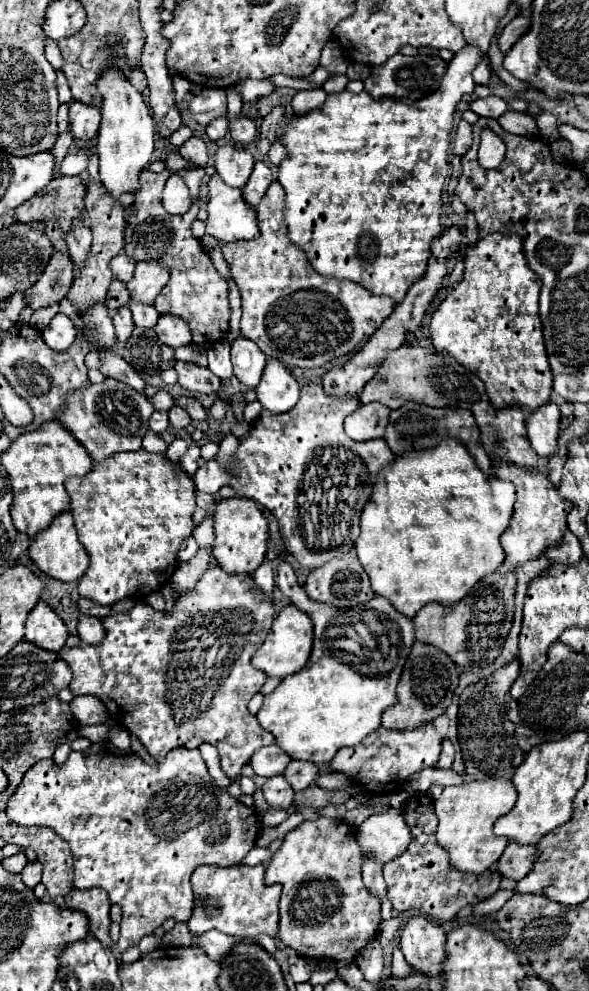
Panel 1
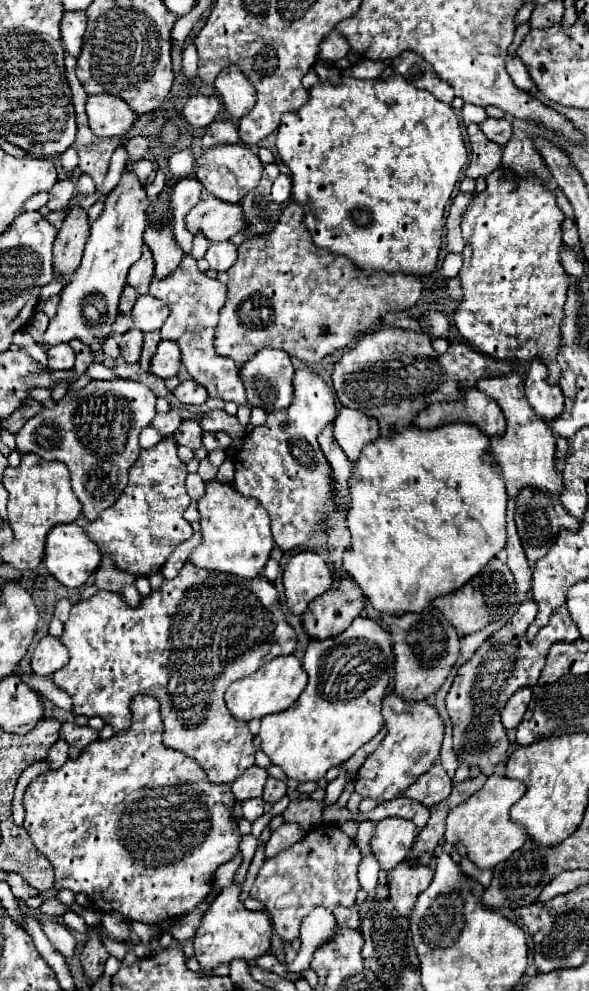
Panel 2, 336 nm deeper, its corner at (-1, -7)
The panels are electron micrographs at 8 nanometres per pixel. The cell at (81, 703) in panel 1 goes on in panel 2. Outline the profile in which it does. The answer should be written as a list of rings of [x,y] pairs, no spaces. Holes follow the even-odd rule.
[[[63,723],[61,727],[61,733],[59,733],[59,739],[65,739],[71,747],[77,747],[77,749],[85,749],[85,745],[93,743],[99,739],[99,731],[95,731],[93,727],[89,725],[77,725],[77,723]]]

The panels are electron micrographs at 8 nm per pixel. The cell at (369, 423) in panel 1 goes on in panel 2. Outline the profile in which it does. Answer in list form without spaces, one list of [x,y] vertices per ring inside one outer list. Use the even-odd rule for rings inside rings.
[[[343,407],[335,419],[335,439],[349,457],[349,461],[355,463],[359,459],[361,449],[367,443],[379,439],[379,423],[377,419],[361,411]]]

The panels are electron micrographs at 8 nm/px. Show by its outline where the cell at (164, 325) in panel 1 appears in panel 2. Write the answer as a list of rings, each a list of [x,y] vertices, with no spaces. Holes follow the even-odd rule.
[[[161,341],[157,347],[157,353],[151,361],[151,373],[161,379],[169,379],[169,377],[177,375],[179,367],[181,367],[181,351],[177,349],[177,343]]]

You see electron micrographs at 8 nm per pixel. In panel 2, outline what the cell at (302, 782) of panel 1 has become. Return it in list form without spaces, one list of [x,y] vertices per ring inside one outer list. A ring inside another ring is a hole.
[[[273,777],[267,779],[267,783],[265,783],[265,791],[263,791],[263,799],[265,799],[267,803],[277,803],[281,797],[285,797],[285,793],[287,793],[287,785],[285,785],[285,781],[281,781],[281,779],[273,779]]]

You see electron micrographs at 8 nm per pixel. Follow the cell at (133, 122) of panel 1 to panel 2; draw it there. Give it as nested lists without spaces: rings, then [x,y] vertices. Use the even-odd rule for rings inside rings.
[[[123,171],[119,185],[105,195],[105,209],[91,225],[91,235],[83,251],[81,267],[71,275],[69,285],[65,285],[65,289],[61,291],[59,311],[49,321],[49,327],[43,333],[43,343],[37,345],[51,347],[79,337],[83,343],[97,349],[99,339],[111,335],[111,323],[117,315],[117,305],[125,287],[127,271],[141,257],[149,201],[151,199],[145,193],[145,185],[137,179],[137,175],[133,171]]]

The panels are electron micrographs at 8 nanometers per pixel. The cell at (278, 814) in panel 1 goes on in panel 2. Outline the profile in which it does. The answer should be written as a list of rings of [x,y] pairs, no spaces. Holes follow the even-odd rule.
[[[231,885],[225,887],[209,911],[205,913],[197,933],[195,933],[195,959],[205,971],[213,971],[223,963],[231,963],[233,959],[243,959],[249,963],[255,963],[257,957],[265,955],[271,949],[271,935],[273,925],[267,911],[249,911],[243,907],[243,901],[239,899],[241,887]]]

